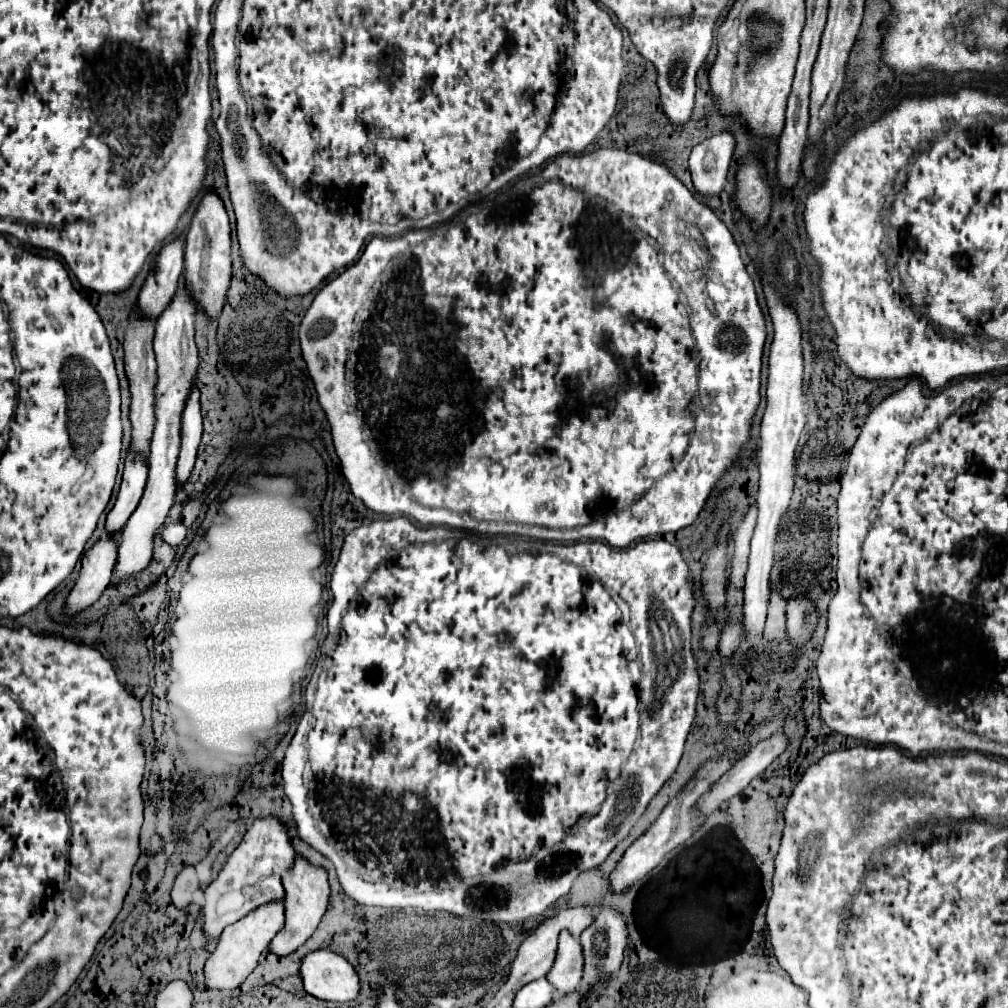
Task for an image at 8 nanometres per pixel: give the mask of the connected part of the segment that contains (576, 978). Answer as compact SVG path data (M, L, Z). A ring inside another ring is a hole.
M562 930L560 938L558 938L554 966L546 974L548 982L552 982L552 986L556 986L556 998L560 998L560 994L568 994L568 990L574 990L576 986L580 986L582 970L584 970L584 956L582 956L580 940L574 938L568 930Z

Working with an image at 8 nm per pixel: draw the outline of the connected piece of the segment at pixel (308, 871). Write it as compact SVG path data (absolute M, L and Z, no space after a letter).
M296 854L294 864L282 872L282 886L286 890L284 906L286 906L286 924L284 928L270 940L268 952L276 956L288 956L294 950L298 950L316 930L320 918L324 916L328 908L330 898L330 886L328 886L328 872L322 866L316 866L308 862L304 856Z

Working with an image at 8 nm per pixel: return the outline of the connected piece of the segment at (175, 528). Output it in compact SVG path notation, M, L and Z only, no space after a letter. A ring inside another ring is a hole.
M166 524L160 532L162 540L170 546L178 546L180 542L186 542L188 538L188 530L182 526L182 524Z

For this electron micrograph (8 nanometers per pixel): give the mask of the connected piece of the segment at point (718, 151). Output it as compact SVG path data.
M722 130L692 148L690 172L694 188L700 194L716 196L724 188L734 146L734 134L730 130Z

